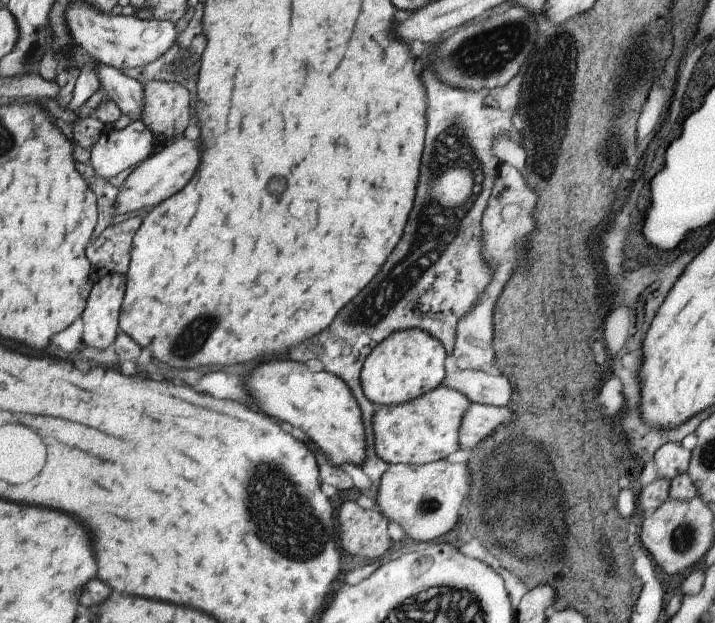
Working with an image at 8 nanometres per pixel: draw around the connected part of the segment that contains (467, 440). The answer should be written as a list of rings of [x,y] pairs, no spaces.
[[[470,403],[460,423],[459,448],[472,450],[477,442],[487,437],[502,423],[511,423],[515,418],[508,408]]]

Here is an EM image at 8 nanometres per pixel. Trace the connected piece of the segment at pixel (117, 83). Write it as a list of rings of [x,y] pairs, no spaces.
[[[104,63],[97,64],[97,75],[101,88],[120,107],[124,114],[128,114],[132,121],[141,120],[143,107],[143,84],[132,77],[124,75],[120,69]]]

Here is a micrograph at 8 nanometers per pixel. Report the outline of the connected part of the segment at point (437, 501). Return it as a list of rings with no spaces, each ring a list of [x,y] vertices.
[[[443,459],[425,465],[390,464],[382,474],[378,490],[372,496],[374,508],[388,520],[398,522],[404,532],[417,541],[431,541],[450,532],[458,510],[468,496],[470,478],[466,463],[450,464]]]

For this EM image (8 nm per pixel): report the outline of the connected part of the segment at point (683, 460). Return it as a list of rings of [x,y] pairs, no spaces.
[[[680,443],[663,444],[652,458],[658,471],[657,479],[671,481],[674,477],[687,472],[691,452]]]

